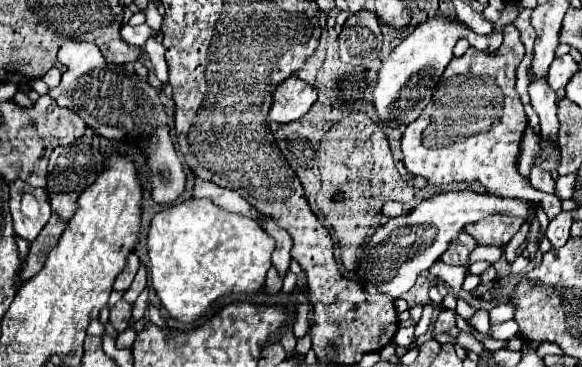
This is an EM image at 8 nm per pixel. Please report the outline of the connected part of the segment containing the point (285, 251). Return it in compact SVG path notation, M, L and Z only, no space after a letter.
M261 215L261 227L265 229L265 233L269 233L275 241L277 241L277 247L273 251L273 265L277 267L279 275L283 277L289 269L289 261L291 261L291 237L285 229L277 227L277 223L273 223L273 217L271 215Z

